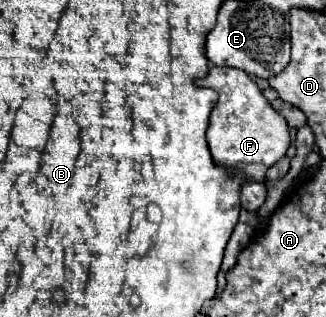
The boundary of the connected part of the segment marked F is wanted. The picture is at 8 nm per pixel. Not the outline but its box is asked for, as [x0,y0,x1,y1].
[195,66,289,182]

